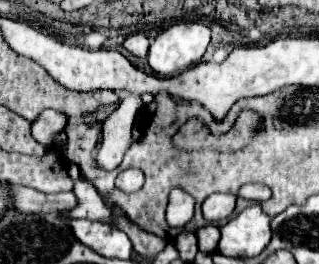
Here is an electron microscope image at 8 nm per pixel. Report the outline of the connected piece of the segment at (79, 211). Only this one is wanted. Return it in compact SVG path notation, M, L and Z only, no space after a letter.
M70 164L68 167L68 174L75 182L73 191L80 202L67 215L59 214L60 219L65 219L66 217L71 219L88 219L112 225L111 211L104 204L94 186L85 183L87 181L81 178L81 172L77 165Z

